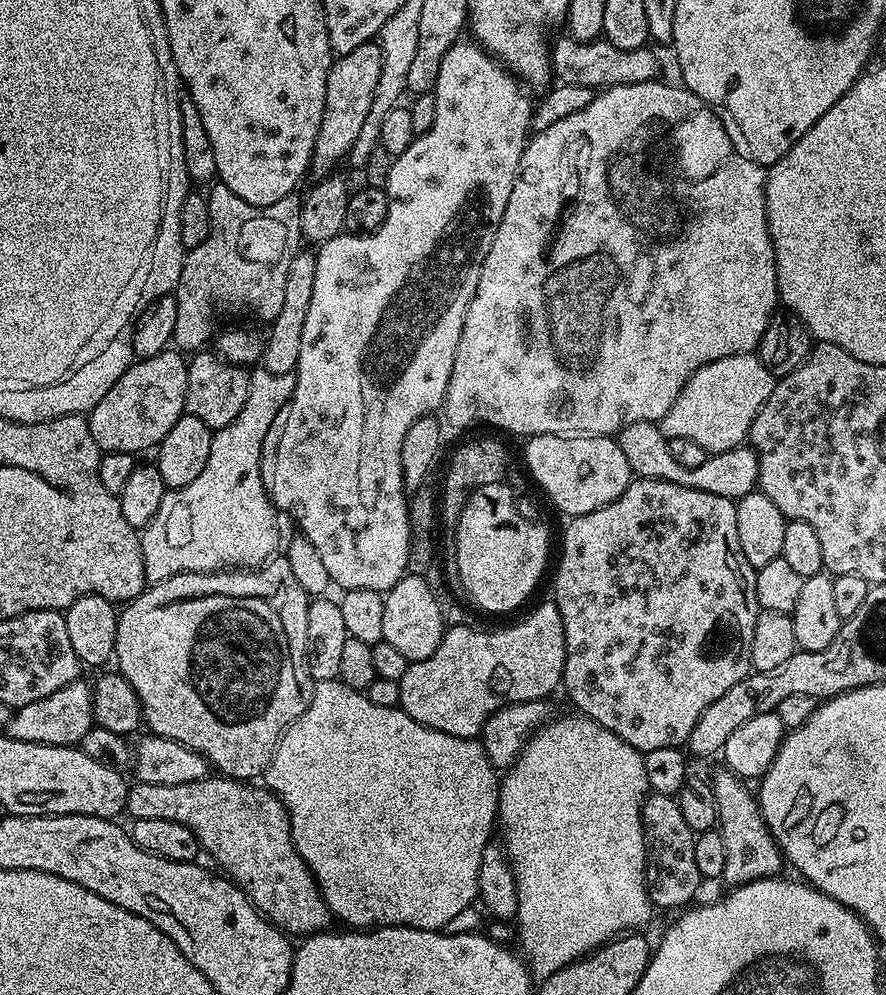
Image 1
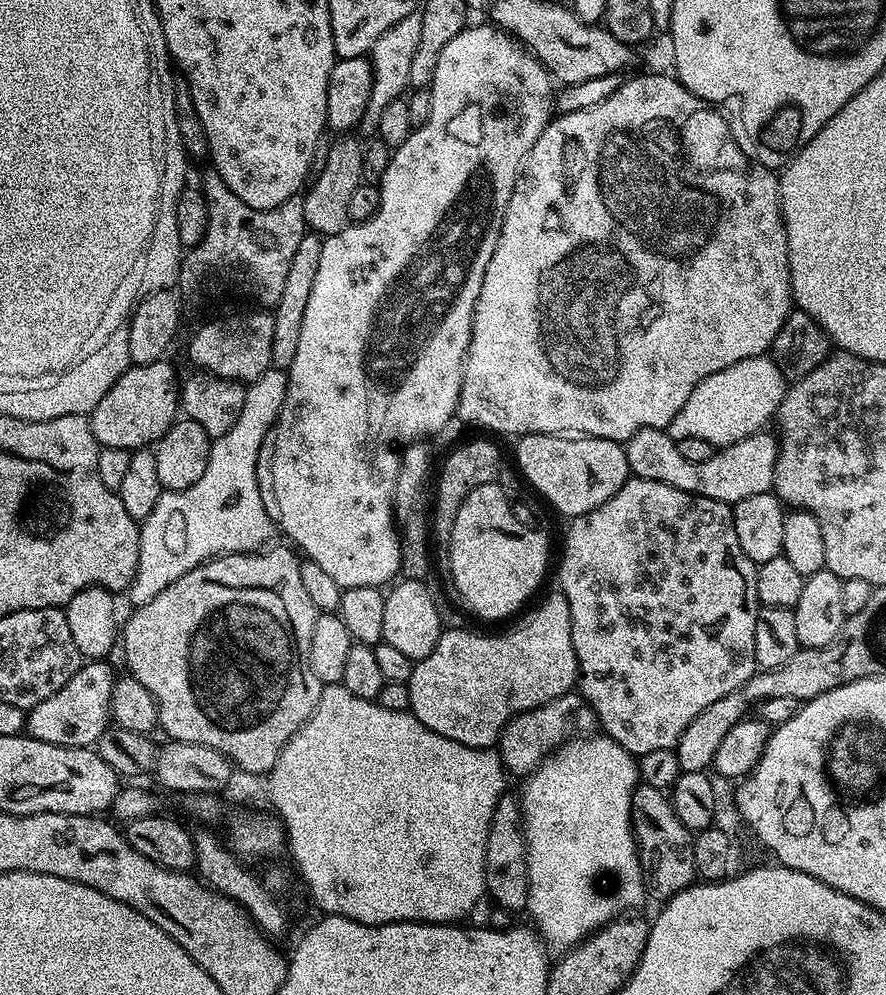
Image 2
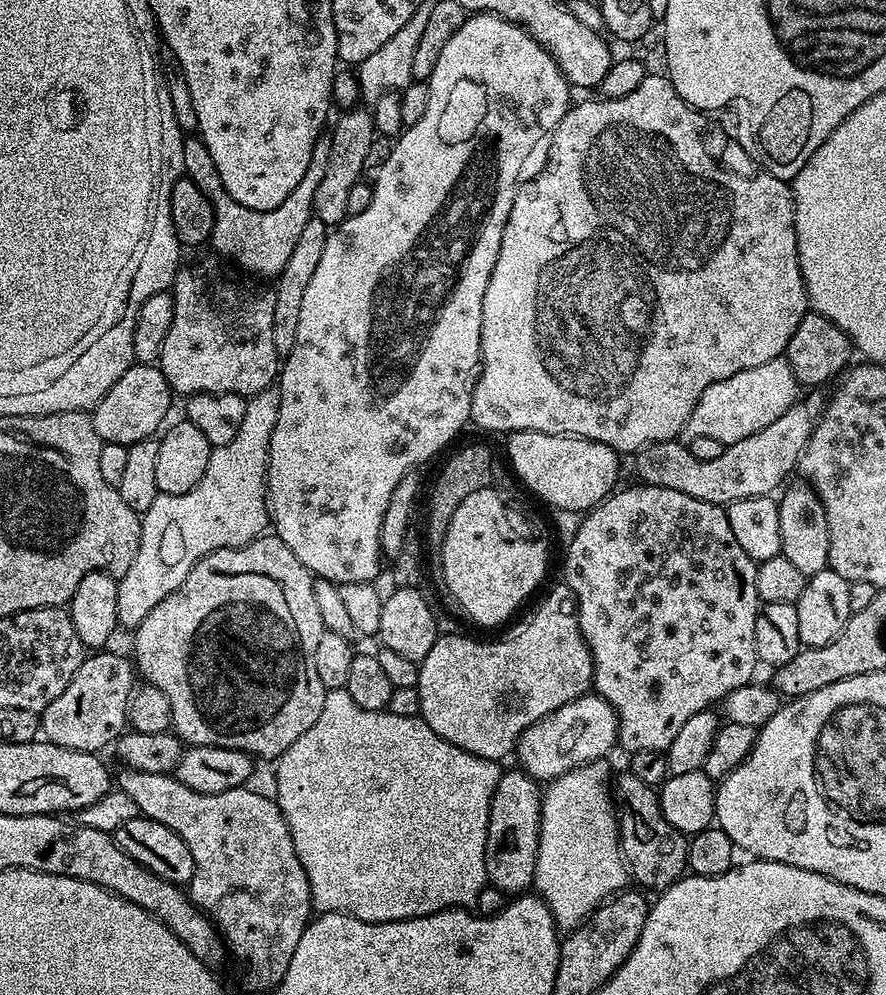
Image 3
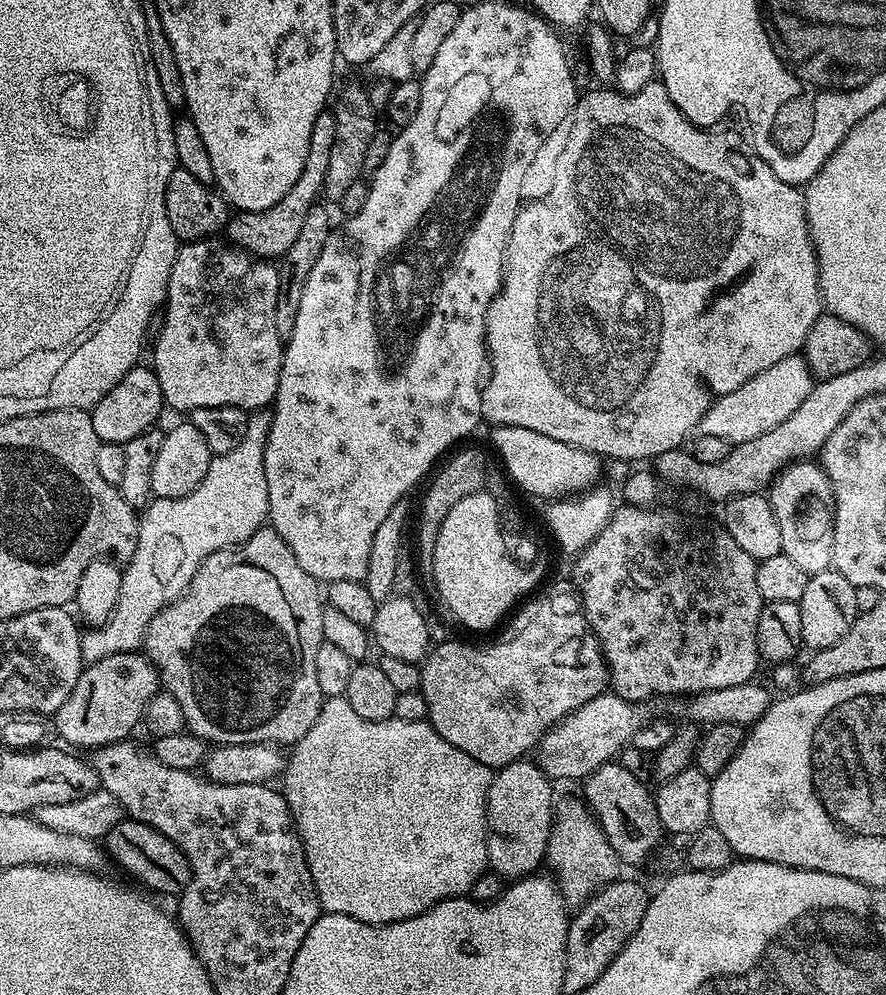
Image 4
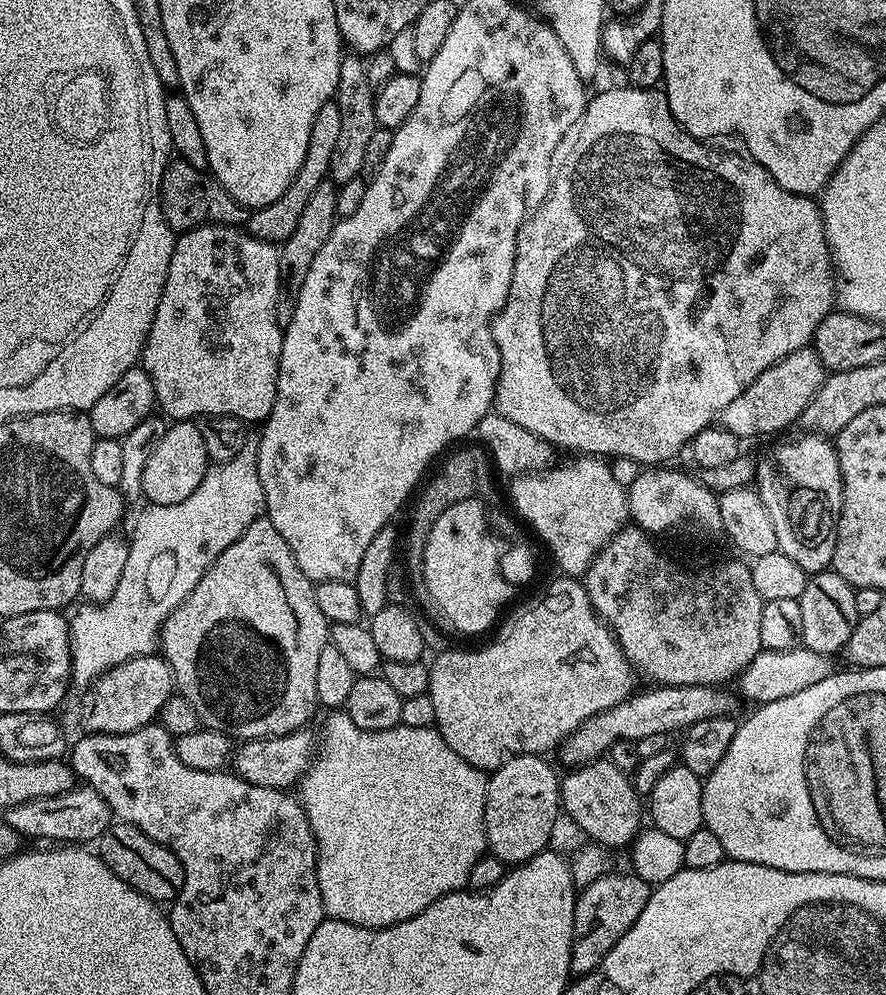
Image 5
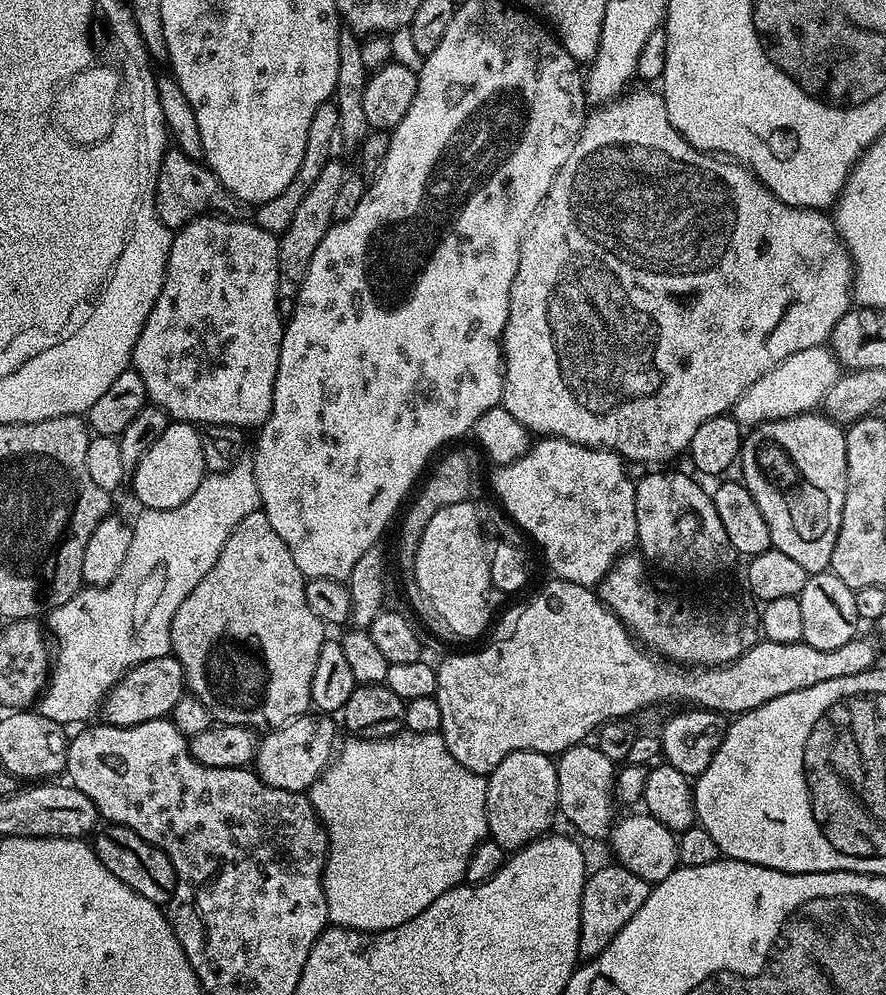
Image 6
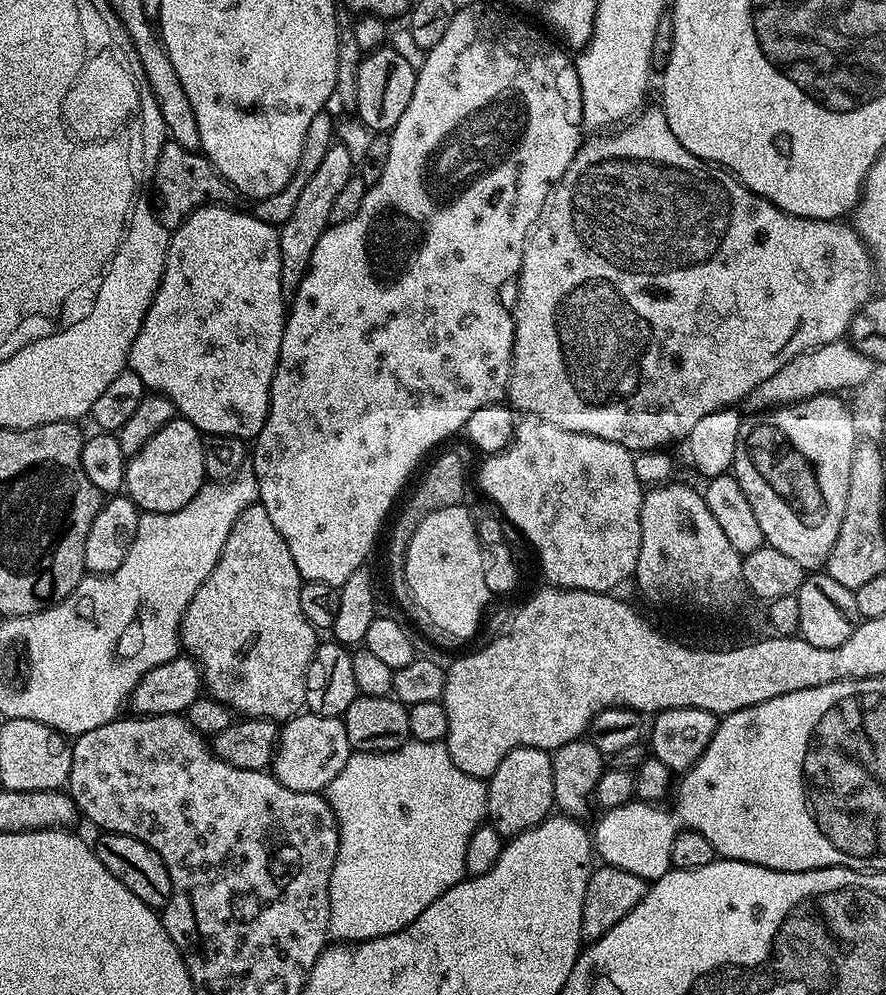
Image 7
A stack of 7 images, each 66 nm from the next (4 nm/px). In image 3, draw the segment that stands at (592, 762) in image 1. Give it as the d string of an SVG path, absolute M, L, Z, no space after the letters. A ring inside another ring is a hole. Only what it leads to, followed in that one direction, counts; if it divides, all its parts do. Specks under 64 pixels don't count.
M584 764L570 770L551 781L542 792L534 888L560 930L577 928L604 901L611 900L617 892L625 891L627 884L624 883L629 883L630 880L628 865L624 863L624 853L620 850L618 816L614 811L614 800L610 795L610 776L608 780L608 768L605 764Z

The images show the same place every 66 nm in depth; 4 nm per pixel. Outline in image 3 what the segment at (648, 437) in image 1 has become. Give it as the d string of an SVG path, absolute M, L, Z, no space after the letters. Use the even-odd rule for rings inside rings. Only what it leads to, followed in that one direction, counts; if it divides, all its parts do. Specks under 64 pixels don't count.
M816 396L803 400L804 397L792 404L790 410L786 410L778 422L770 422L766 430L758 430L758 434L750 434L750 438L742 438L742 442L725 446L722 454L710 462L694 458L694 454L690 454L688 447L679 439L647 444L634 456L639 479L666 490L682 490L682 494L690 494L690 498L702 498L702 502L714 502L721 506L742 498L772 496L775 488L794 472L812 436L812 429L822 415L822 400Z

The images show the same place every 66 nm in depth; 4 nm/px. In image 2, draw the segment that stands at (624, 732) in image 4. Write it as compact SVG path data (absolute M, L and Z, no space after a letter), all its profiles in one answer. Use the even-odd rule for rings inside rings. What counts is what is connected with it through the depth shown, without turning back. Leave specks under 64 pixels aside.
M573 690L554 698L549 704L514 716L502 730L498 741L500 759L505 769L519 778L527 778L555 753L556 749L567 744L569 740L588 734L597 727L596 715L592 707L585 702L579 691Z

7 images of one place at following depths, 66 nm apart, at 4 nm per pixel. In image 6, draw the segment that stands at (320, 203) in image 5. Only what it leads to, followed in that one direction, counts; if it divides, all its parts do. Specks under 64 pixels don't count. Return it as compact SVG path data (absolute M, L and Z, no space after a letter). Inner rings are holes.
M333 158L326 166L322 166L322 174L318 174L318 179L314 181L314 186L306 190L306 198L302 198L302 203L298 205L298 210L291 220L290 226L286 226L284 232L279 233L278 239L278 294L281 313L291 313L292 307L296 305L296 295L310 270L310 258L314 258L314 250L318 250L318 242L326 238L326 234L334 223L334 202L338 195L338 189L342 187L342 182L346 175L346 169Z

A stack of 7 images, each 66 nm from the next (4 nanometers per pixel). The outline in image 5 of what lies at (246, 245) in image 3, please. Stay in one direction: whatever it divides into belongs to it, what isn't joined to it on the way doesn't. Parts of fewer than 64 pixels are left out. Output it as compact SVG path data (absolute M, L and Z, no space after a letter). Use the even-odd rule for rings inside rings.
M330 102L318 110L314 118L314 126L310 129L310 146L306 146L306 158L290 186L286 186L286 194L278 198L270 206L257 208L249 215L246 221L247 231L260 240L283 242L294 234L294 226L298 226L298 217L302 215L302 209L306 202L310 202L310 194L322 186L322 182L329 179L331 170L330 160L333 157L334 146L337 145L337 137L341 128L341 115L335 102Z

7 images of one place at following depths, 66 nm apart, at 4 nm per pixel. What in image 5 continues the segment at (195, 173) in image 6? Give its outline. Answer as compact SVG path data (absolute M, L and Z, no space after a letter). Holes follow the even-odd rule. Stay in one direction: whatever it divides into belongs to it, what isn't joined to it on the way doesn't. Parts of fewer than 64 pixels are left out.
M176 158L173 164L164 168L164 173L159 173L160 193L158 199L162 206L162 214L173 232L189 232L203 224L227 224L240 226L247 221L250 212L244 205L237 202L229 192L209 174L205 169L190 166L190 162Z

